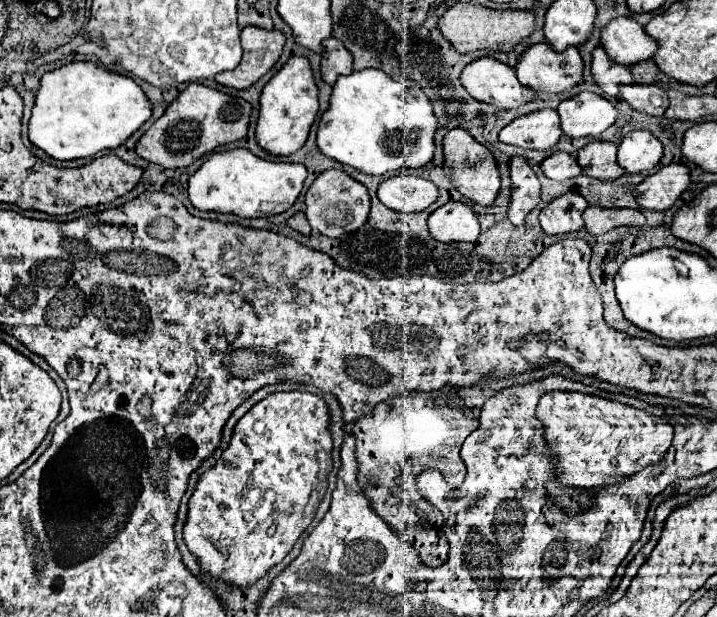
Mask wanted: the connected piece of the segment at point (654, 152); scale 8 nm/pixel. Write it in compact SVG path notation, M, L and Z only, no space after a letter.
M631 131L619 145L617 163L627 173L643 173L657 167L663 157L663 145L649 131Z

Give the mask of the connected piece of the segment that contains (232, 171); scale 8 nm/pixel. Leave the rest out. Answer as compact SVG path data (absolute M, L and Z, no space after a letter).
M249 149L213 153L189 177L189 201L201 211L233 213L237 217L269 217L287 211L303 189L307 169L299 163L273 163L255 157Z

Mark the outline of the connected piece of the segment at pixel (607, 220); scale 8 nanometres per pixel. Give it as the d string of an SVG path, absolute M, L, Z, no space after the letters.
M589 207L583 215L585 229L591 235L603 235L615 227L641 227L645 223L645 215L639 209L605 209L605 207Z

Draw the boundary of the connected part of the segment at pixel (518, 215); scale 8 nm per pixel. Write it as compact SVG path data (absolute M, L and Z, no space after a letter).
M511 157L511 203L507 217L513 225L521 225L527 213L541 201L541 185L535 171L523 157Z

